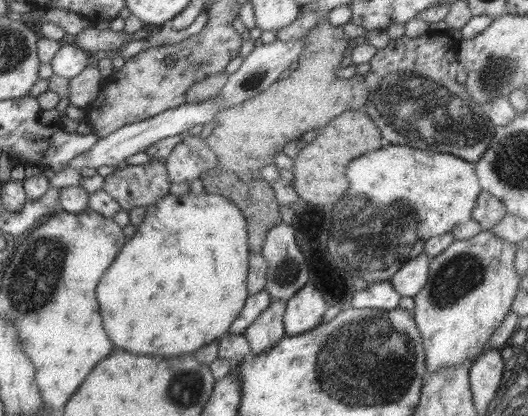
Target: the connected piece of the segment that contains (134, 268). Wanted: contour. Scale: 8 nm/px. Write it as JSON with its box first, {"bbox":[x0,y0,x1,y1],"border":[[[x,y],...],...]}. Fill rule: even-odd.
{"bbox":[96,192,250,355],"border":[[[207,192],[171,193],[147,206],[144,220],[121,248],[109,271],[101,276],[96,296],[103,327],[111,341],[125,351],[143,355],[193,354],[197,349],[223,339],[244,308],[248,290],[250,249],[247,222],[239,206],[225,195]]]}

